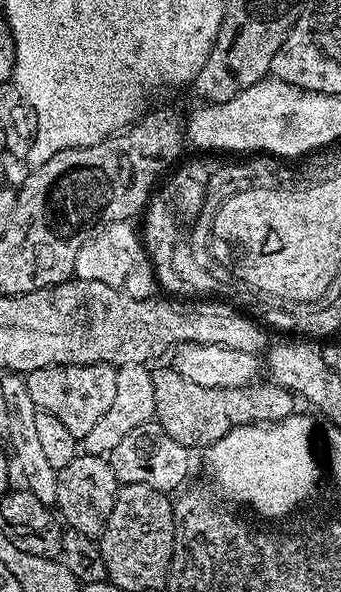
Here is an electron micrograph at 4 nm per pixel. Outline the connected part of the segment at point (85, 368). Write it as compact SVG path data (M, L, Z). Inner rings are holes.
M95 363L94 365L74 365L73 367L50 366L34 369L27 372L30 396L32 396L37 411L54 413L70 433L78 441L98 425L98 420L104 416L110 405L114 402L114 392L118 377L116 368L108 363Z

